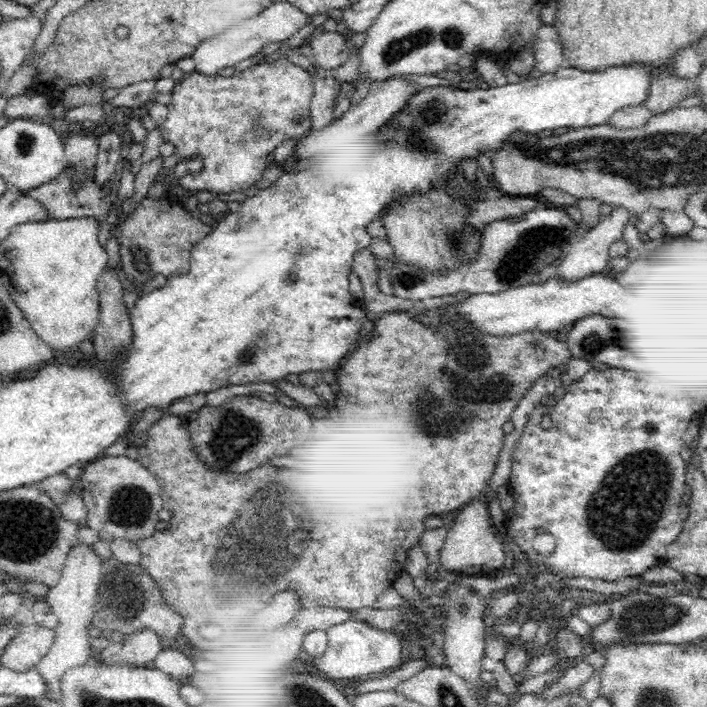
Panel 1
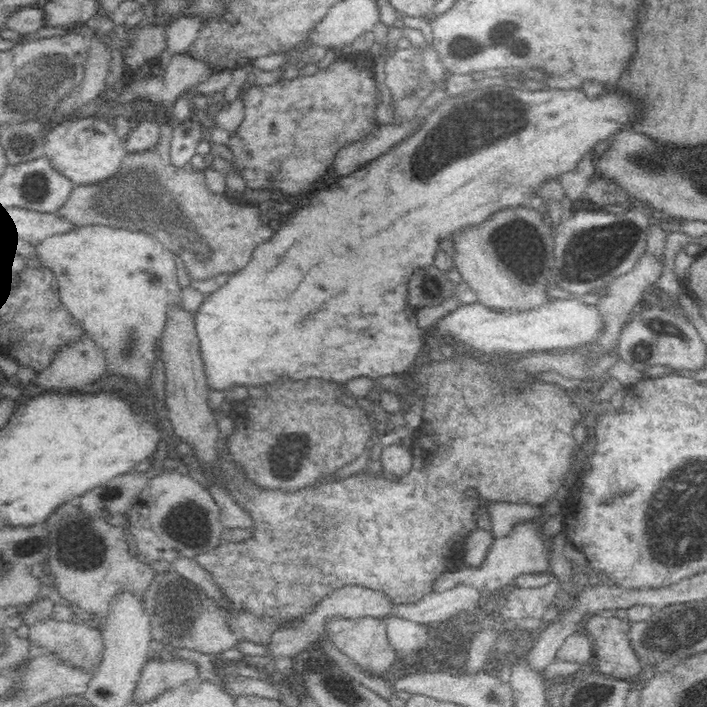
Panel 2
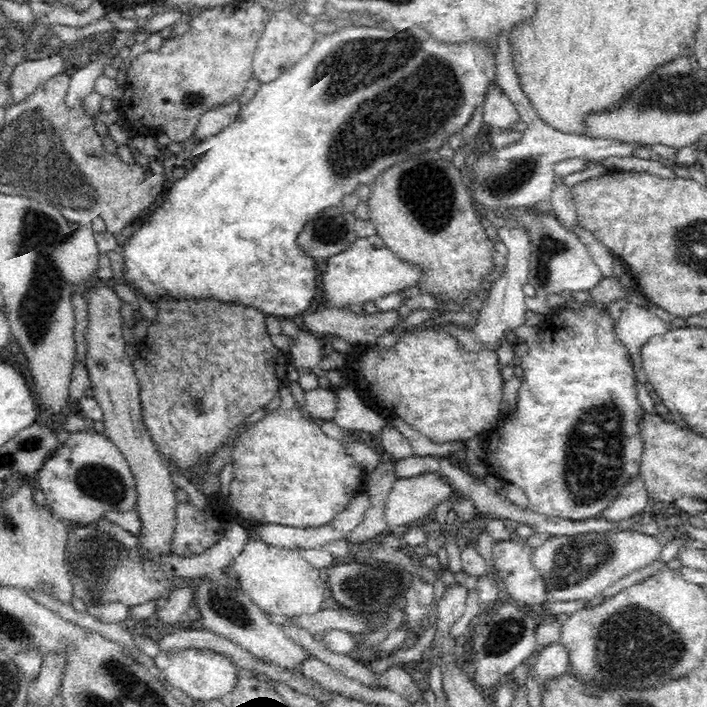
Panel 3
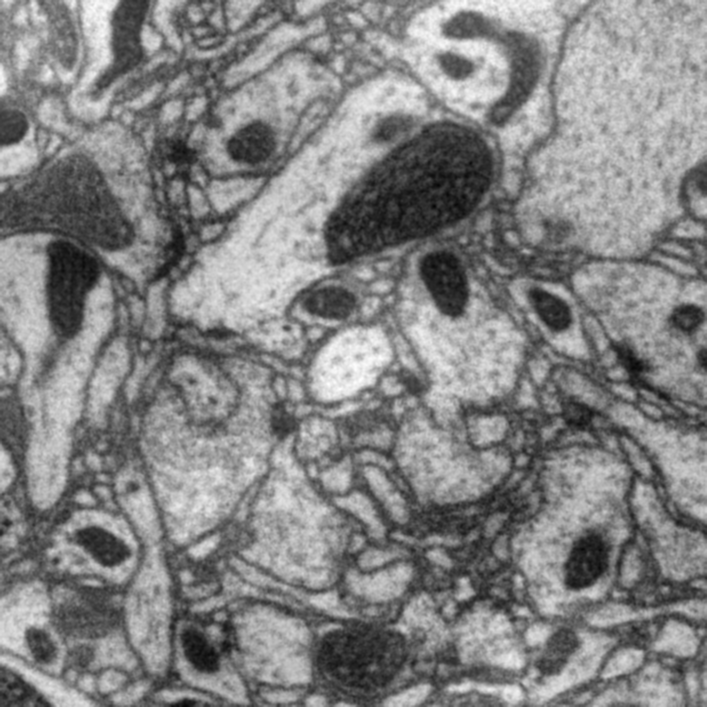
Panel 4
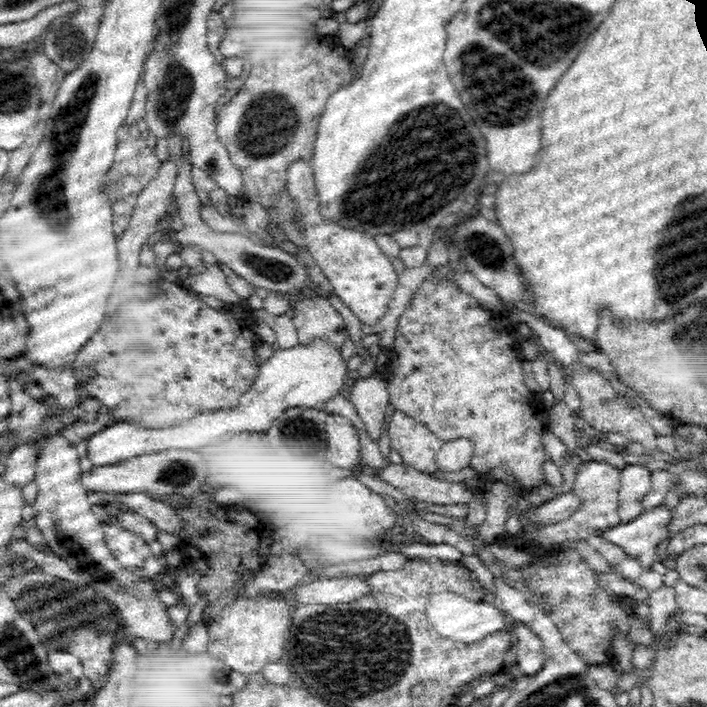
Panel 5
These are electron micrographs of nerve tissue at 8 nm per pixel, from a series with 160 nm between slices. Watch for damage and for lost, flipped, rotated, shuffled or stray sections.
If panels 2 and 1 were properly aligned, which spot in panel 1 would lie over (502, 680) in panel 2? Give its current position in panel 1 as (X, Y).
(450, 676)

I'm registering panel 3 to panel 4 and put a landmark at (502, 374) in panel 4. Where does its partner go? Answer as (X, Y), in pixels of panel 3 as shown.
(497, 296)

